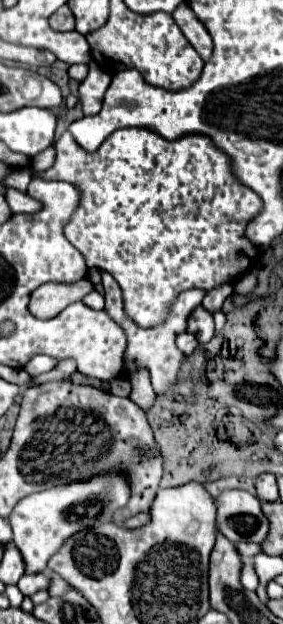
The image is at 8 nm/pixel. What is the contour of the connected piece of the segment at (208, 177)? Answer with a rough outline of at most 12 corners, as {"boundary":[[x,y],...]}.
{"boundary":[[65,132],[63,234],[149,328],[259,258],[209,138]]}

